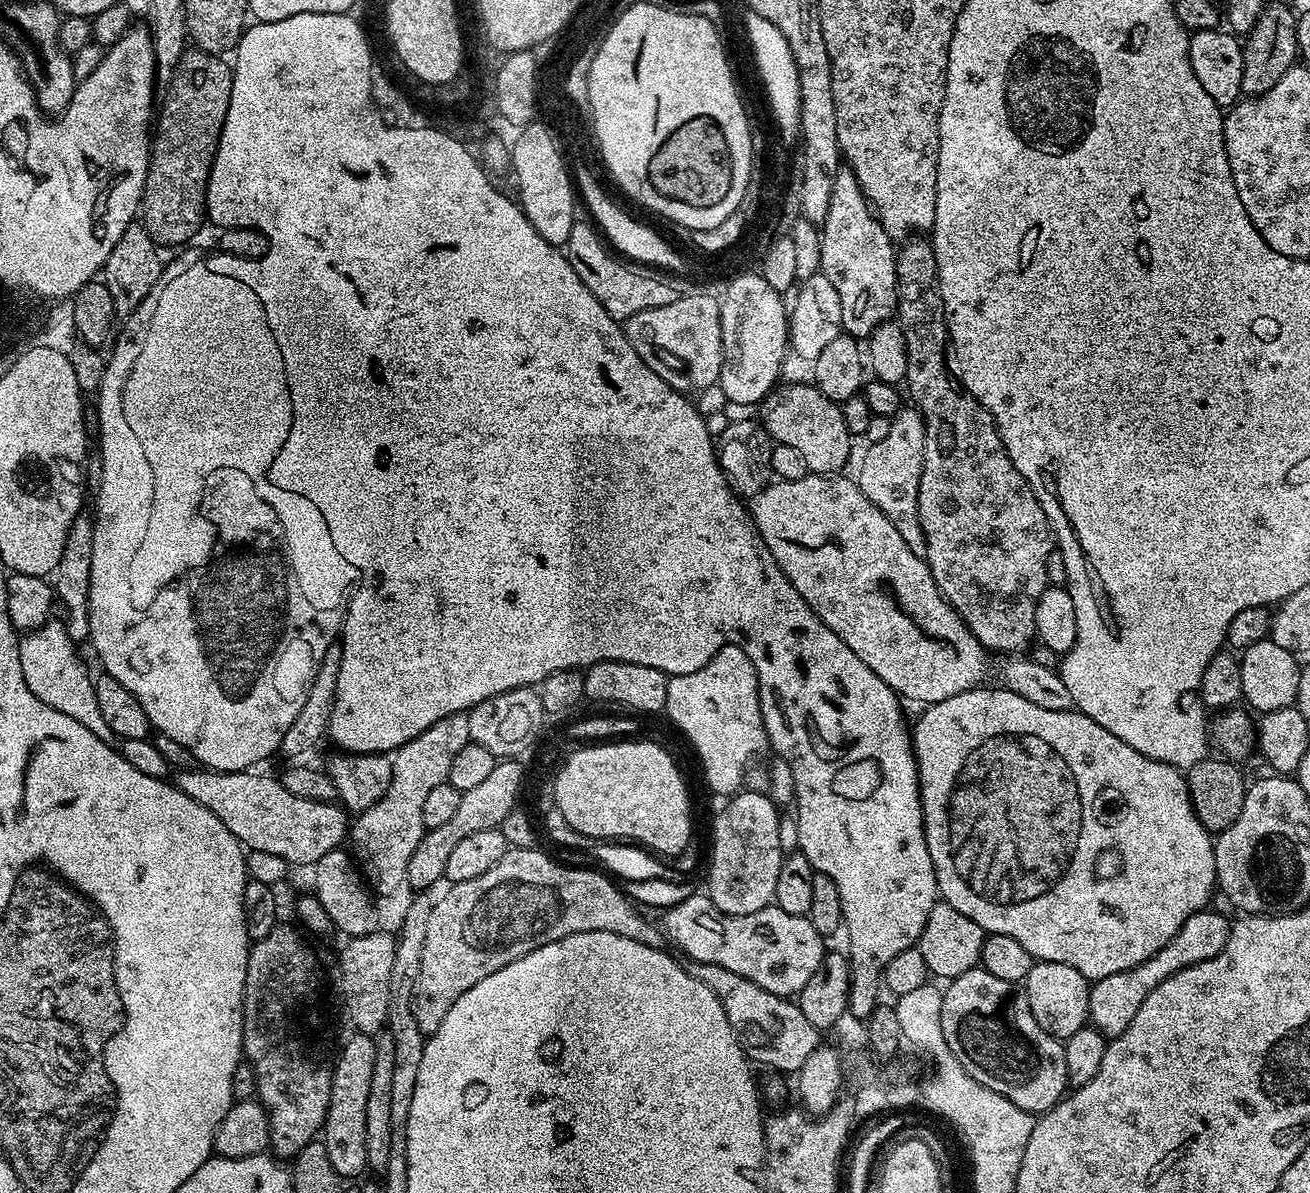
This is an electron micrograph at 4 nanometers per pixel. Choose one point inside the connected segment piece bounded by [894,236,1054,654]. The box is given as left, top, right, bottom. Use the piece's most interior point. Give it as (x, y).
(988, 541)

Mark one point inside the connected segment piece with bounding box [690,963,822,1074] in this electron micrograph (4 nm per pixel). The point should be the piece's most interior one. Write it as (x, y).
(771, 1029)

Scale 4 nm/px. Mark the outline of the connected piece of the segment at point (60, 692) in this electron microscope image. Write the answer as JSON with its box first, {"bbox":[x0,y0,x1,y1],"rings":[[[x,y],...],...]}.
{"bbox":[18,618,118,746],"rings":[[[56,618],[49,619],[41,628],[31,629],[27,634],[21,635],[18,640],[18,658],[22,662],[24,687],[34,700],[46,702],[48,708],[59,710],[74,724],[86,726],[86,730],[105,746],[115,745],[118,738],[110,726],[106,726],[106,718],[102,718],[93,673],[88,673],[76,648],[77,641],[66,634],[63,623]]]}

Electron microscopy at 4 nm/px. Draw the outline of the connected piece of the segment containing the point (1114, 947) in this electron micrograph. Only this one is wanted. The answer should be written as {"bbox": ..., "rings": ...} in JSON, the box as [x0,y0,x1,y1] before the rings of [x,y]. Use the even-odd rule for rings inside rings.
{"bbox":[911,686,1218,982],"rings":[[[988,686],[971,688],[962,694],[954,694],[954,698],[946,698],[937,704],[927,705],[921,711],[924,713],[921,714],[920,721],[911,729],[912,747],[916,754],[916,769],[920,775],[920,801],[924,811],[924,833],[932,865],[936,871],[936,886],[943,903],[954,906],[954,910],[958,910],[958,914],[966,914],[966,918],[974,918],[974,922],[978,922],[978,926],[982,926],[982,930],[986,934],[1006,934],[1010,938],[1018,938],[1018,942],[1022,942],[1022,946],[1026,946],[1026,950],[1030,950],[1030,954],[1037,961],[1062,962],[1062,966],[1074,966],[1074,970],[1078,970],[1078,974],[1085,976],[1089,982],[1106,978],[1118,970],[1130,970],[1134,966],[1146,962],[1154,954],[1158,954],[1158,950],[1162,950],[1162,946],[1166,946],[1166,942],[1170,942],[1170,938],[1174,938],[1174,934],[1178,934],[1178,930],[1188,918],[1209,907],[1208,899],[1212,896],[1212,887],[1217,887],[1218,884],[1214,836],[1213,833],[1204,829],[1202,822],[1198,822],[1198,818],[1194,814],[1185,773],[1166,762],[1158,762],[1154,758],[1148,758],[1146,754],[1140,754],[1138,750],[1134,750],[1134,746],[1126,746],[1126,742],[1122,742],[1122,738],[1114,738],[1114,734],[1110,734],[1110,730],[1098,726],[1098,722],[1094,722],[1094,718],[1090,718],[1086,714],[1075,710],[1046,710],[1042,706],[1034,706],[1034,702],[1026,702],[1026,698],[1014,694],[1008,688],[995,687],[992,689],[988,689]]]}

